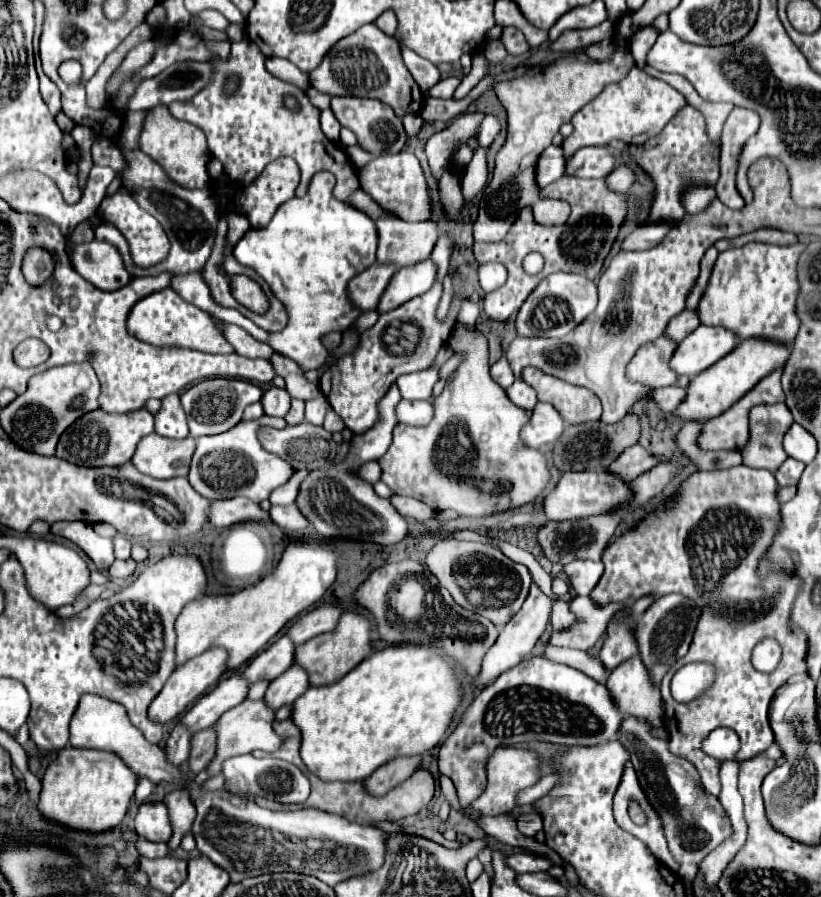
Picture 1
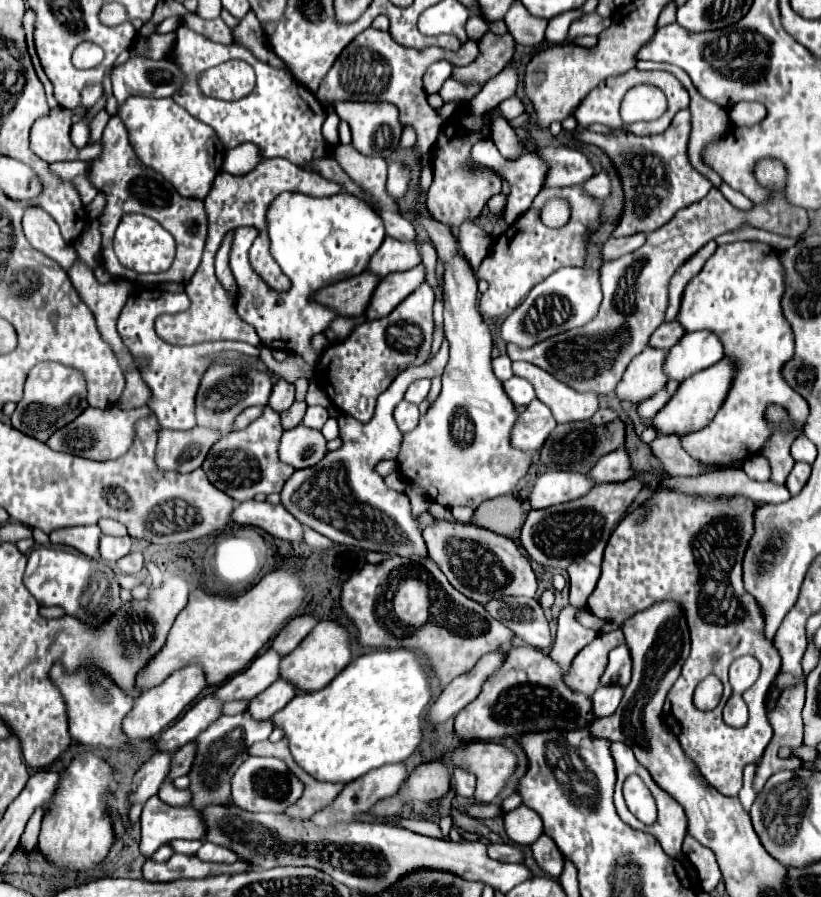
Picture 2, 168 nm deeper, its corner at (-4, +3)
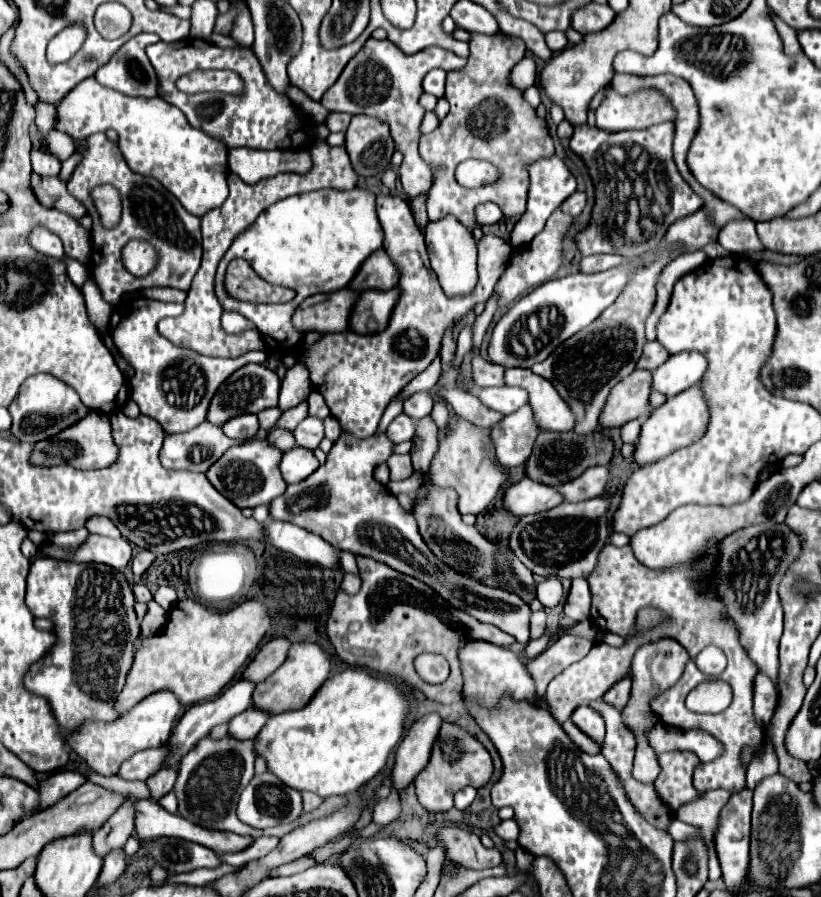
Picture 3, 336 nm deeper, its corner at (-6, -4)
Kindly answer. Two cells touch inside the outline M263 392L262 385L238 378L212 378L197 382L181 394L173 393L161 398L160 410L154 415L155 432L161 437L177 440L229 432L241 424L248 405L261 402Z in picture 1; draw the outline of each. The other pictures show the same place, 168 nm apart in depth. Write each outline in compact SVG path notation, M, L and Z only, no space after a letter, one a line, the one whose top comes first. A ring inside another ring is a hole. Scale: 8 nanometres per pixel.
M212 378L193 384L179 394L187 417L189 436L218 436L229 432L243 421L243 412L248 405L261 402L264 387L238 378Z
M178 393L161 398L160 410L156 412L155 432L167 439L186 439L189 436L187 417Z

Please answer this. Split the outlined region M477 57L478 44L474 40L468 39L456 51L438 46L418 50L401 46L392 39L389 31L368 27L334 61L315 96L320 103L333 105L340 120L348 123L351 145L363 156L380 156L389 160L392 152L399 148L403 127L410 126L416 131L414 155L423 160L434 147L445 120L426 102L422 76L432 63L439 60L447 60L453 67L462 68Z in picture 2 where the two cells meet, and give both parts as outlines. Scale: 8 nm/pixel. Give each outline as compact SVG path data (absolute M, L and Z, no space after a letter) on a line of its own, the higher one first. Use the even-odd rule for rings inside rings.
M368 27L358 34L355 40L342 51L339 58L334 61L332 69L320 83L316 98L320 103L328 102L387 102L393 104L399 110L400 124L410 126L416 131L416 143L413 146L414 155L425 159L437 141L438 134L445 126L445 120L436 114L436 109L426 102L425 88L422 81L426 69L434 62L447 60L453 67L469 66L470 62L478 57L477 41L468 39L466 44L461 45L456 51L449 51L438 46L427 47L418 50L406 48L392 39L389 31L376 30Z
M341 101L333 105L341 121L348 123L351 130L351 145L363 156L380 156L389 160L392 152L399 148L403 126L399 121L399 110L387 102Z

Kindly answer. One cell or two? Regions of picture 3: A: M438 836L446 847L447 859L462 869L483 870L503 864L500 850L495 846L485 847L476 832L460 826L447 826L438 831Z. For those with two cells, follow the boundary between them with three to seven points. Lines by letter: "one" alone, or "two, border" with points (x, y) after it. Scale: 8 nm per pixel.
A: one

